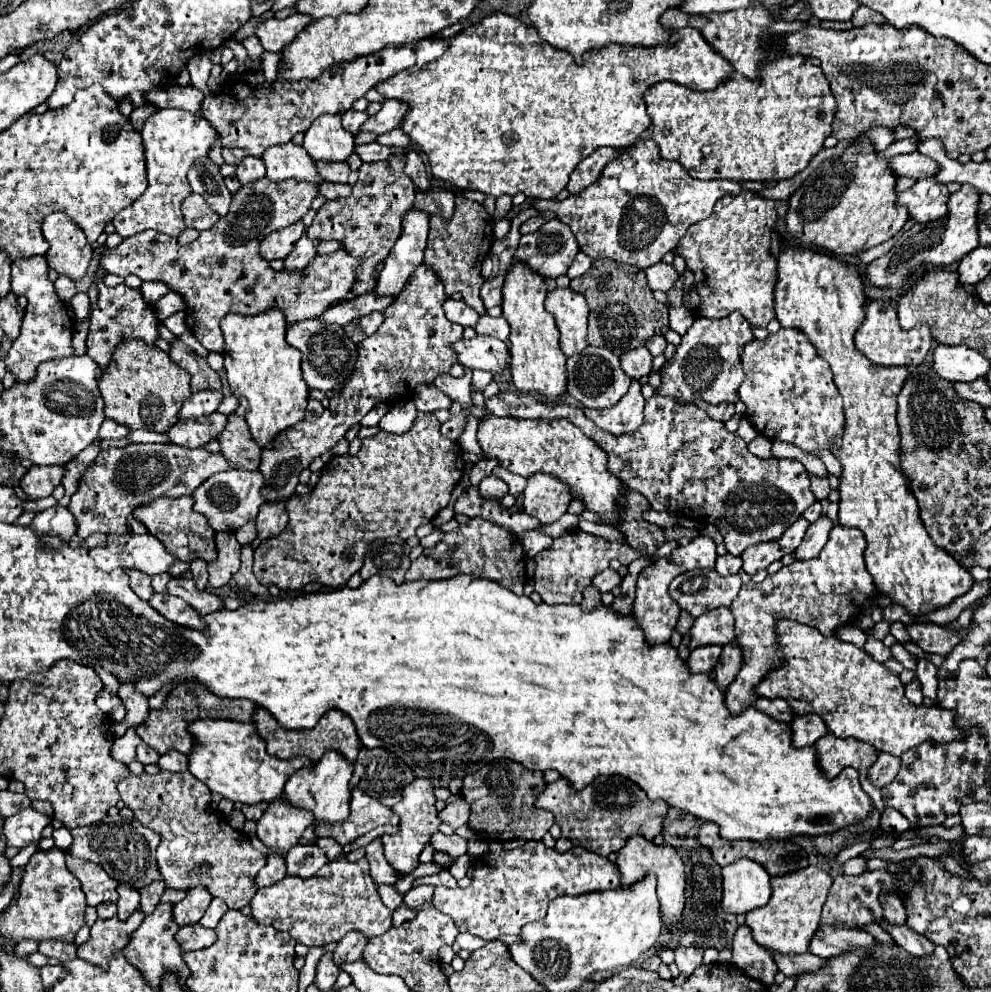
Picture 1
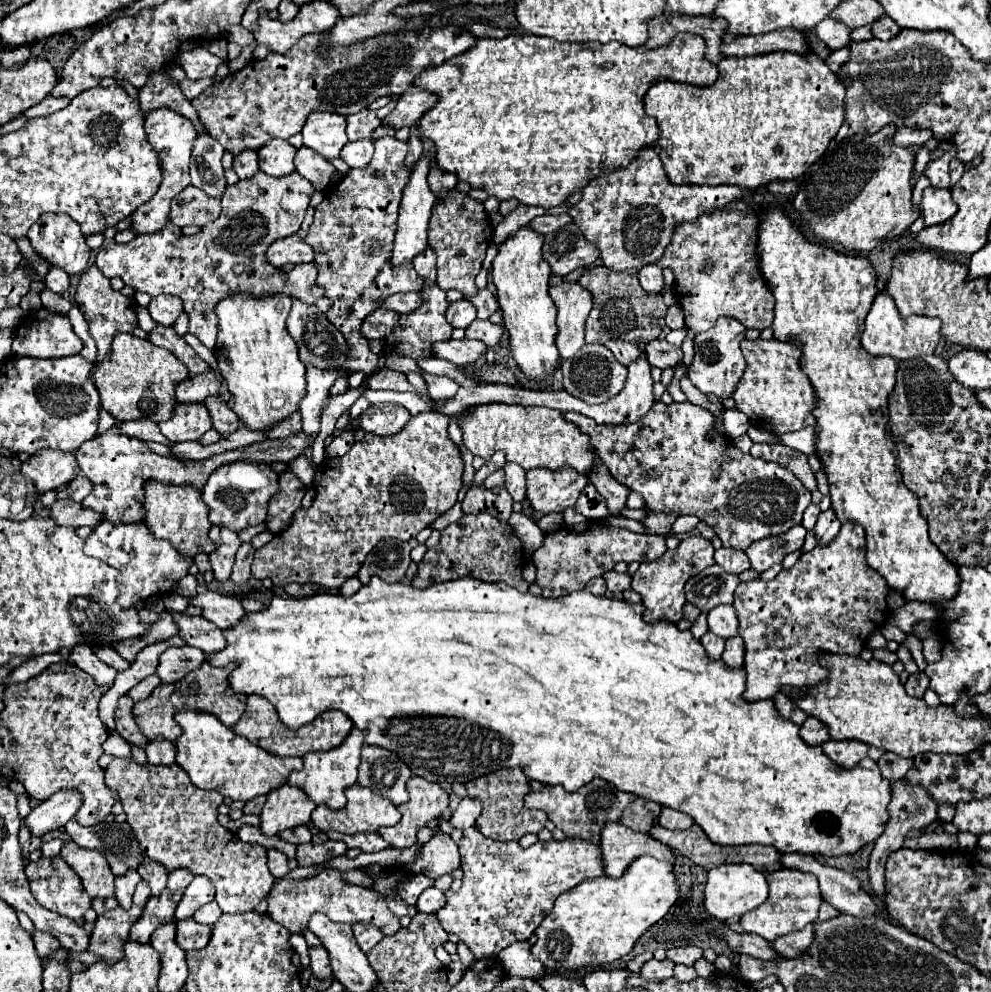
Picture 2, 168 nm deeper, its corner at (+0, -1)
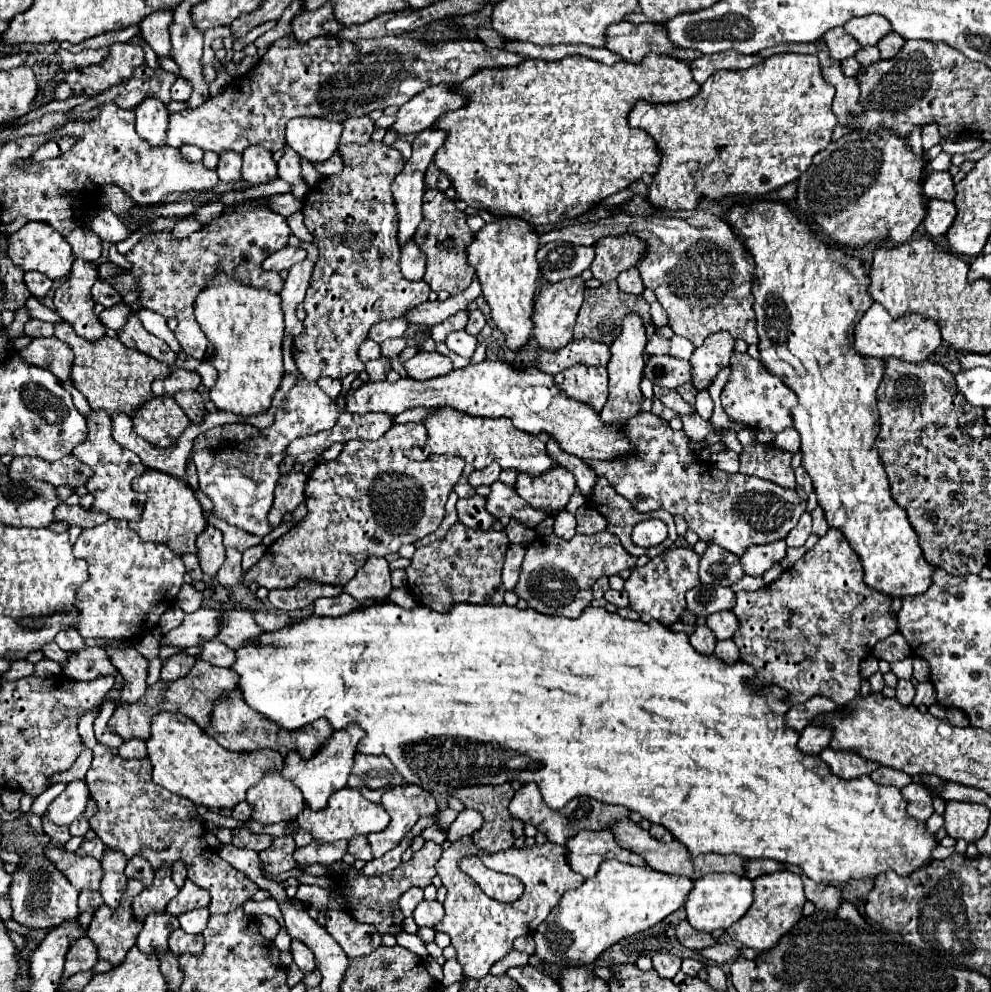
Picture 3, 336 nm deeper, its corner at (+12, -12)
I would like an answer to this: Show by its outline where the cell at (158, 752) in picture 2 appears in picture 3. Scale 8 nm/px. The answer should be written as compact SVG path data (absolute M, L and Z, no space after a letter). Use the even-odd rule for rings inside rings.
M132 739L126 741L118 747L118 753L122 759L146 759L148 751L146 751L146 743L140 739Z

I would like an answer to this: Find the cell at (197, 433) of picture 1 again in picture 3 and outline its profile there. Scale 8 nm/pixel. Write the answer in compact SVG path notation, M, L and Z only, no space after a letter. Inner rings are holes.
M154 397L132 415L136 433L158 449L172 447L174 441L188 429L190 421L180 405L170 397Z

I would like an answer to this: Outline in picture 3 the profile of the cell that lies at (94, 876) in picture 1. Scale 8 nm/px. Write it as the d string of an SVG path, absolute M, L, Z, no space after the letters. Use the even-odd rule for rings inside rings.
M48 847L46 857L56 865L60 873L66 875L66 879L78 889L100 889L100 879L102 879L102 865L94 857L78 857L76 853L68 853L58 847Z

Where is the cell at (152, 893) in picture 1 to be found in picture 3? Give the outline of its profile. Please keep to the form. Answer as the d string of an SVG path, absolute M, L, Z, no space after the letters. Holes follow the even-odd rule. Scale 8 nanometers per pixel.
M132 857L132 859L128 859L128 865L126 865L126 877L138 879L144 883L144 887L150 887L152 879L154 879L154 869L146 859Z

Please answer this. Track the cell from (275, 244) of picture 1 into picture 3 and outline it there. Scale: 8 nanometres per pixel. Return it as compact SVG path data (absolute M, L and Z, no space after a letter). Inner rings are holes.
M286 247L286 249L280 249L276 253L272 253L264 263L262 263L262 269L264 271L282 271L282 269L290 269L292 265L304 261L306 257L306 251L302 247Z

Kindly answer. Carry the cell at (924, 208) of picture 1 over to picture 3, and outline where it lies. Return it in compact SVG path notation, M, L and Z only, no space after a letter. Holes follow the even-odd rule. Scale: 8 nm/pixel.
M930 199L928 205L926 205L926 217L924 217L922 225L924 225L928 235L940 237L952 225L954 217L956 217L956 207L954 207L952 201Z

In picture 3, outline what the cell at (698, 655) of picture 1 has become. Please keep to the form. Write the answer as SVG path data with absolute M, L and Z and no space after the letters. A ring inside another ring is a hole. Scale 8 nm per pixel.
M704 625L702 627L696 627L696 631L692 633L690 637L690 643L692 647L702 653L702 655L712 655L714 653L714 645L716 645L716 639L714 635L710 633L710 629L706 629Z

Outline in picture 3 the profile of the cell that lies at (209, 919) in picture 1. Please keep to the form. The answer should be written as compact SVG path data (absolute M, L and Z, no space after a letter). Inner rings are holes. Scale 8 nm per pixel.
M196 909L196 911L184 913L182 917L178 917L180 927L182 927L186 933L202 933L202 931L206 929L208 919L210 919L208 909Z

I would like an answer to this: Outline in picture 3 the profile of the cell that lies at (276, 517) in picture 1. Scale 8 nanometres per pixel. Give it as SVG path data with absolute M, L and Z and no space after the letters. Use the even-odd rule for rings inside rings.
M290 471L288 475L282 475L278 479L274 491L274 503L268 513L268 521L272 529L282 523L284 513L292 513L304 501L306 479L308 477L302 471Z

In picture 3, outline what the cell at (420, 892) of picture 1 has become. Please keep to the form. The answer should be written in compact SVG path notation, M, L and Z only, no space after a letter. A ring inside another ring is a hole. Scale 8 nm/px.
M420 901L418 907L414 909L414 921L416 925L424 927L434 927L440 919L444 917L444 909L438 901Z

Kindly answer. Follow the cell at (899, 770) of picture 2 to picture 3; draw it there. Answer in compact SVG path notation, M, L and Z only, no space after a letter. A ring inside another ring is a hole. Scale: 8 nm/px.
M878 767L874 773L870 773L870 779L874 783L880 783L880 785L894 785L898 789L906 787L908 783L912 783L912 777L908 773L902 773L902 771L896 771L896 769L890 769L890 767Z

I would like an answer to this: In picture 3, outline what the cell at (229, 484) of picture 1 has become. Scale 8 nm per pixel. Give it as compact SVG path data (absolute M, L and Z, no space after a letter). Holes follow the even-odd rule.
M302 381L300 385L292 387L282 407L276 413L274 425L266 427L258 439L242 441L242 443L222 443L218 449L212 451L198 451L192 455L194 465L198 469L200 489L208 495L214 503L212 515L224 519L226 523L252 533L252 535L268 535L268 511L274 499L274 487L280 477L278 465L284 457L284 451L290 441L298 437L308 437L310 433L320 433L330 429L338 421L338 407L336 403L316 385Z

